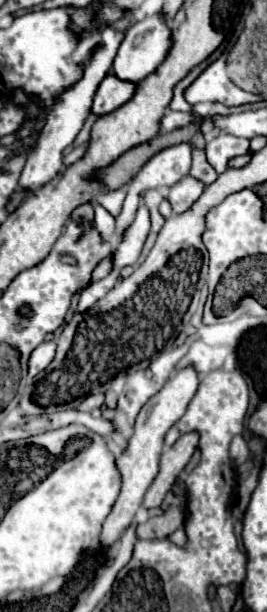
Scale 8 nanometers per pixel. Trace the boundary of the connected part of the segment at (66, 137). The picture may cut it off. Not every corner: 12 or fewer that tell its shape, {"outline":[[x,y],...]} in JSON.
{"outline":[[124,30],[100,32],[82,78],[46,114],[20,186],[36,190],[66,168],[62,152],[90,114]]}

